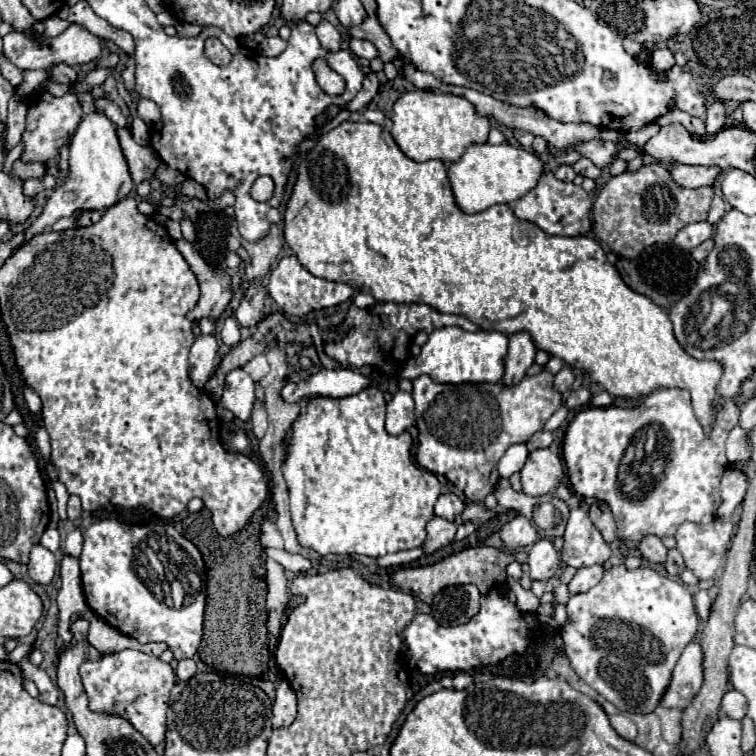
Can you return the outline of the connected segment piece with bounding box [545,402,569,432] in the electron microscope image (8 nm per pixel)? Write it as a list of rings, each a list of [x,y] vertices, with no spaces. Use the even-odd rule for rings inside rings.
[[[563,402],[559,408],[557,408],[557,412],[547,420],[547,424],[545,424],[545,430],[555,430],[555,428],[559,428],[565,420],[567,420],[567,414],[569,414],[569,408],[567,408],[567,404]]]

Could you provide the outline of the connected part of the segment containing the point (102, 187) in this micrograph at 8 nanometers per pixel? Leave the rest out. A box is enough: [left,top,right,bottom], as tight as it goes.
[11,112,133,256]

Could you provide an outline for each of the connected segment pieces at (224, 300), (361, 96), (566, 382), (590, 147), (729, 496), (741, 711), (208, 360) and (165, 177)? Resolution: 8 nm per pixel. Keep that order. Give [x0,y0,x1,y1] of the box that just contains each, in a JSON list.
[[177,238,231,322],[345,72,379,112],[555,366,575,394],[573,138,617,168],[719,460,747,520],[721,690,747,720],[189,336,217,388],[157,164,185,184]]

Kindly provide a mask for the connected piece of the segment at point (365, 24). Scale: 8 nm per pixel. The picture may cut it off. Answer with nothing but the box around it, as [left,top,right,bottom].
[347,16,397,62]

